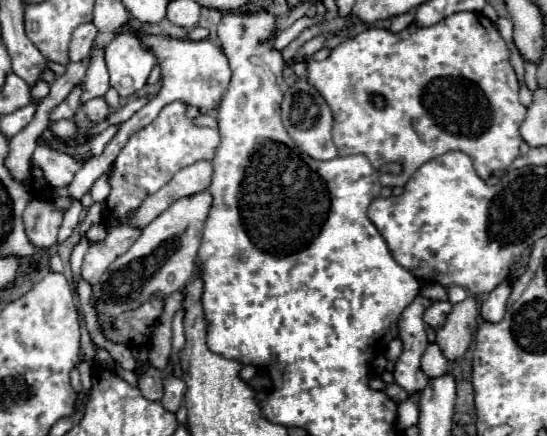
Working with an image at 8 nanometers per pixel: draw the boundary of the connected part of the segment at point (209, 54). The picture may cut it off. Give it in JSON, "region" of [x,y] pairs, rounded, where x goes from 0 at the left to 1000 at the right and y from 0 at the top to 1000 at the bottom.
{"region":[[[252,73],[256,87],[263,87],[263,106],[271,106],[271,115],[278,115],[278,124],[285,124],[289,151],[293,151],[293,179],[296,179],[296,197],[293,211],[267,239],[260,243],[238,275],[230,275],[212,312],[197,326],[197,335],[190,339],[190,353],[179,362],[165,362],[135,404],[135,413],[117,427],[117,436],[102,436],[102,454],[113,450],[128,450],[128,454],[150,454],[172,422],[172,413],[190,399],[201,376],[208,372],[212,353],[227,339],[227,330],[234,326],[234,317],[241,307],[249,307],[249,298],[260,298],[263,289],[271,289],[271,280],[278,280],[293,252],[314,234],[336,234],[344,243],[358,243],[366,252],[366,261],[384,261],[388,252],[395,252],[395,243],[402,239],[406,220],[417,206],[417,188],[424,183],[424,161],[417,151],[417,133],[406,119],[406,110],[395,96],[384,92],[366,92],[366,96],[344,96],[344,92],[329,92],[329,87],[314,87],[314,83],[300,83],[300,78],[271,78],[271,73]]]}

